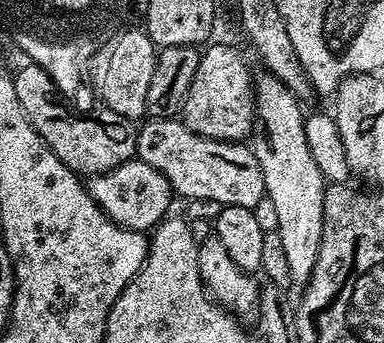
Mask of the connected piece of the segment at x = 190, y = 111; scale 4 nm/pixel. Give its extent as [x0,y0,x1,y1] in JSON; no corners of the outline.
[180,44,256,142]

